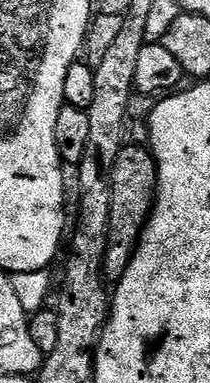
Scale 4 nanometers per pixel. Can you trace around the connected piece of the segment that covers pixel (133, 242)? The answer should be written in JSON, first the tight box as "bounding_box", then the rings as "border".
{"bounding_box":[104,145,158,280],"border":[[[123,145],[112,168],[112,216],[108,228],[108,252],[104,256],[104,274],[110,280],[124,276],[158,197],[158,161],[145,145],[142,146]]]}

